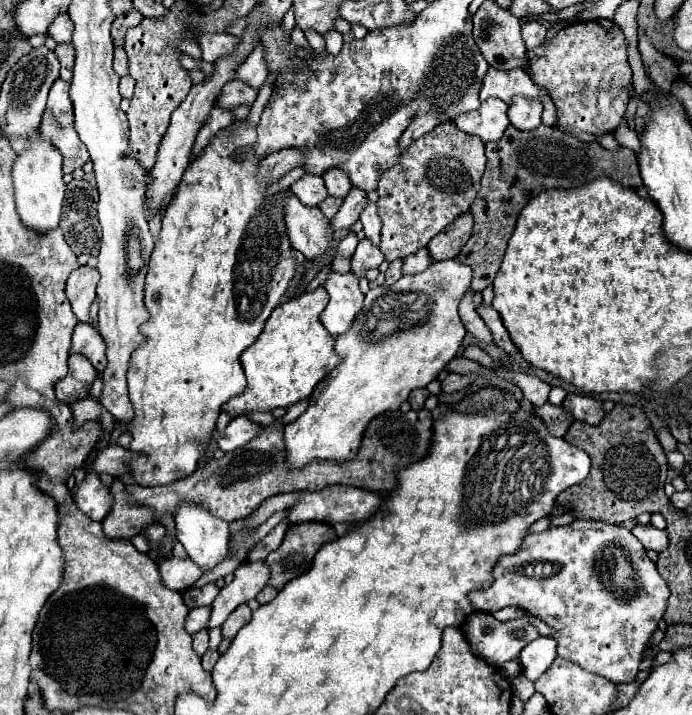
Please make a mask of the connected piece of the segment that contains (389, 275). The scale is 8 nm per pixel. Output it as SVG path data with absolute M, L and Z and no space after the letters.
M397 259L397 261L393 261L391 265L389 265L389 269L385 271L385 287L391 287L397 279L401 277L401 261Z

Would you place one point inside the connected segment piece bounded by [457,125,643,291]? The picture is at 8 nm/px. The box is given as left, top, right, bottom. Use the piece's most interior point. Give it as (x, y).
(545, 158)

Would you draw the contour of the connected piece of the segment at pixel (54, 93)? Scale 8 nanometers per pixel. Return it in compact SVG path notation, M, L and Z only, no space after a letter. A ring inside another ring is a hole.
M57 79L49 91L47 109L41 119L41 133L63 153L63 171L73 173L89 159L73 125L73 105L69 99L69 83Z

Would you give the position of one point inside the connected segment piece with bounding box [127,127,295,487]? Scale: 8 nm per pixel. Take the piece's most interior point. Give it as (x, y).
(222, 261)

